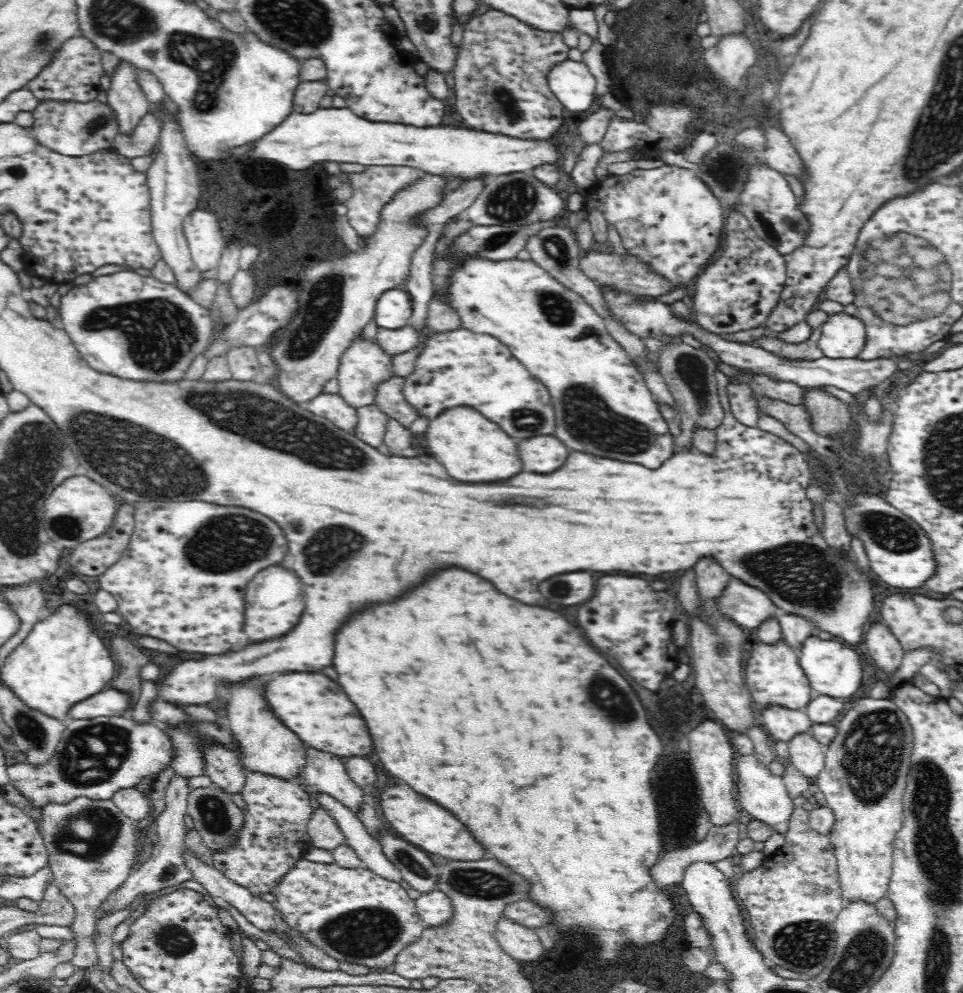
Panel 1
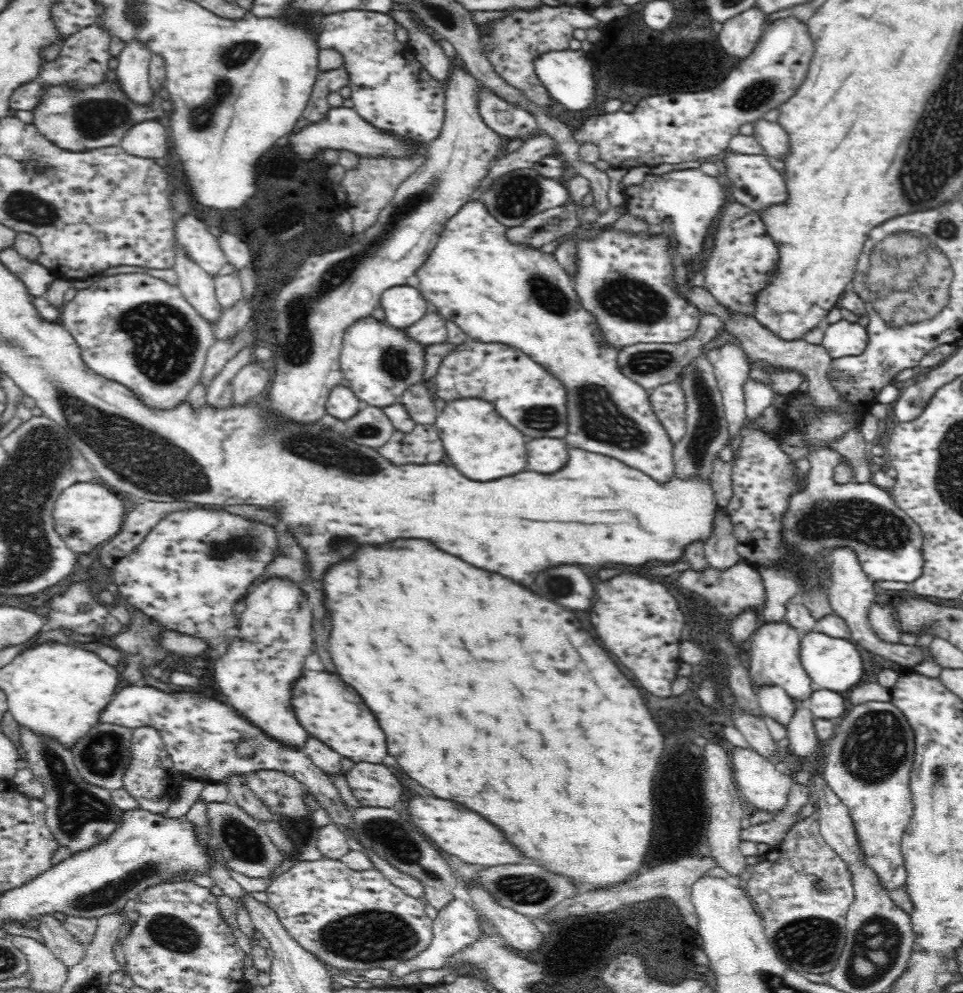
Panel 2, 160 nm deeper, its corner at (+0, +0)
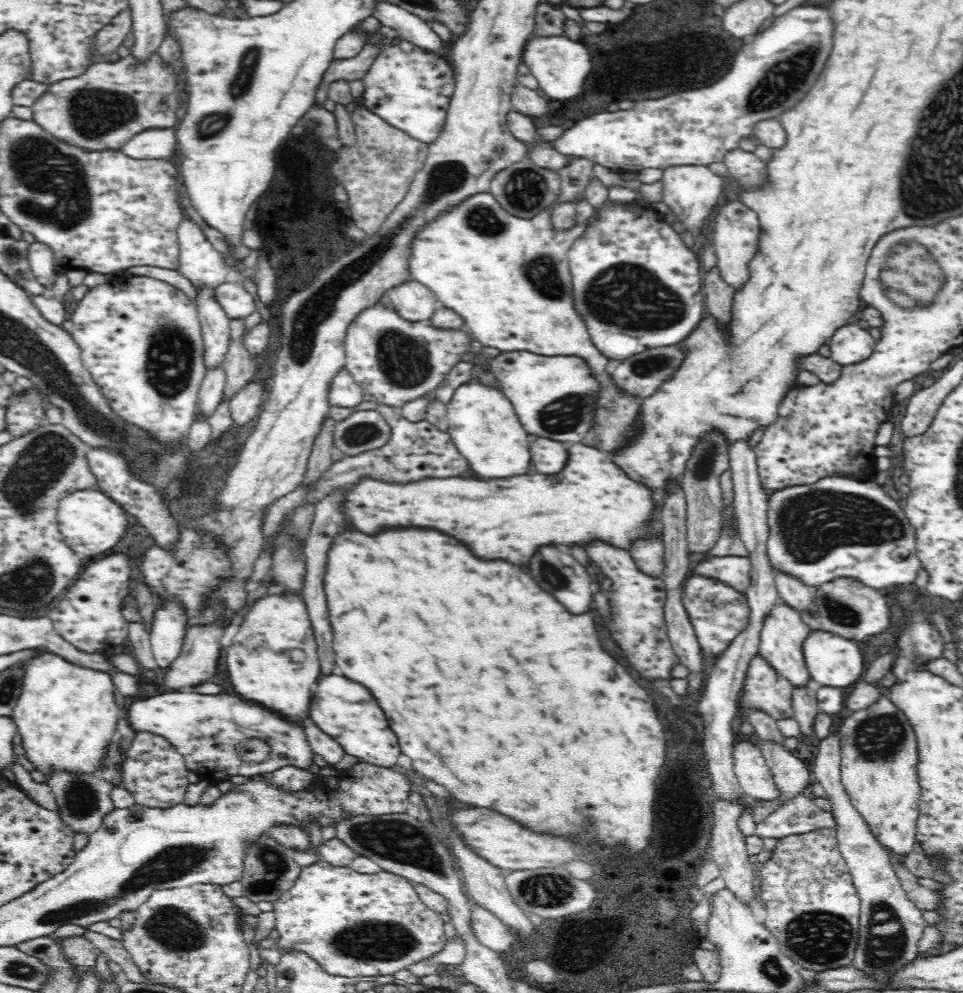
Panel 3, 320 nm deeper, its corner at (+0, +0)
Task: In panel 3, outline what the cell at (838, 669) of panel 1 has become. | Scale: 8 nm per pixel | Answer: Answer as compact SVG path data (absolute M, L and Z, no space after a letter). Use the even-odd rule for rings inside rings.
M821 628L812 630L805 638L803 655L809 675L817 686L844 688L854 684L864 672L865 661L860 648L854 643L854 640L848 640L847 637L833 632L826 632Z

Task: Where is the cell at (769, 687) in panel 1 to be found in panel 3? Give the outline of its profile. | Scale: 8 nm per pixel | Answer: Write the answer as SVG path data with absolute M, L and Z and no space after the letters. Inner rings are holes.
M780 600L770 608L768 616L762 620L760 630L759 656L773 667L781 676L788 679L794 687L804 687L812 680L809 675L803 655L803 642L812 632L810 627L802 621L801 612L784 604Z

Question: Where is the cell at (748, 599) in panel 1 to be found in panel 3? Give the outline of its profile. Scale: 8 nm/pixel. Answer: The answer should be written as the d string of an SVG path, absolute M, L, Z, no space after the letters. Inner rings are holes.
M716 556L698 561L693 569L700 575L719 580L736 591L745 592L751 583L751 560L748 556Z

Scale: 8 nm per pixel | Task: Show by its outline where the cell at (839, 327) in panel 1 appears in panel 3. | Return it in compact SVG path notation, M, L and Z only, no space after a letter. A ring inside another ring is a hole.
M847 324L837 328L827 344L831 359L843 367L864 362L872 354L876 341L877 335L873 331L862 329L860 325Z

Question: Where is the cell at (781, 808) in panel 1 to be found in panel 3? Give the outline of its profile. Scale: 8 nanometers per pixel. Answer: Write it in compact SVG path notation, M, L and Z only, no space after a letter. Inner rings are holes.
M738 742L734 746L733 769L741 791L757 800L774 800L779 788L760 748L752 742Z

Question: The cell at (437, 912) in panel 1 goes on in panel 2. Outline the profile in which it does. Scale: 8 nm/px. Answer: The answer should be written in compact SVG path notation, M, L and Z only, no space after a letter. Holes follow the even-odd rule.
M454 898L441 911L438 910L438 918L433 920L434 938L430 946L418 956L397 964L393 968L393 974L396 977L403 977L414 972L418 974L423 970L437 969L443 965L448 956L455 955L461 951L461 948L475 943L479 939L480 932L479 916L477 916L476 909L465 901Z

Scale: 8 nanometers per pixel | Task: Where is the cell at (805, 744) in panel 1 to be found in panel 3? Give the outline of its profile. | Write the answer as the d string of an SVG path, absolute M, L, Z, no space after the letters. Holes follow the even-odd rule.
M811 680L809 684L804 684L804 687L794 687L792 692L793 718L798 721L804 736L812 734L813 725L819 713L817 688L818 686Z

